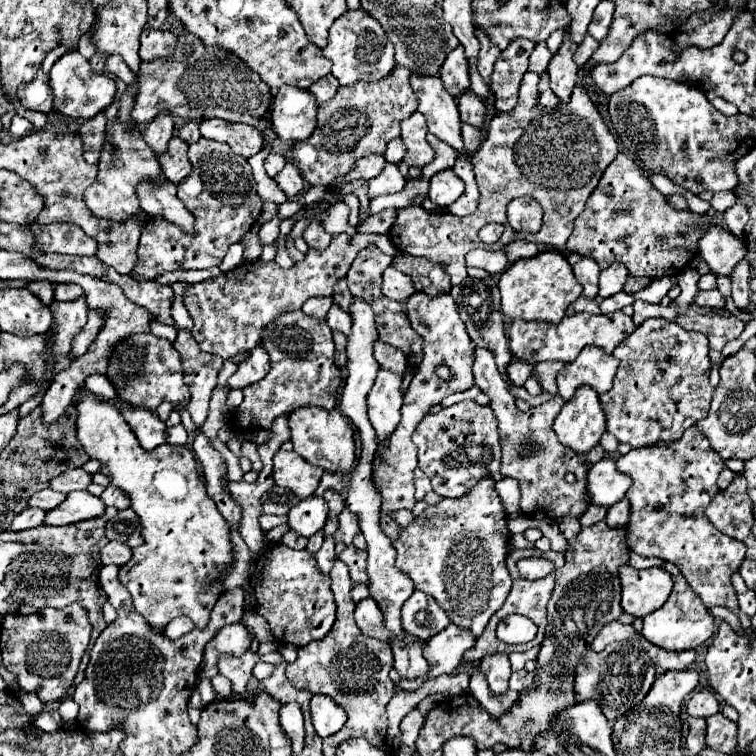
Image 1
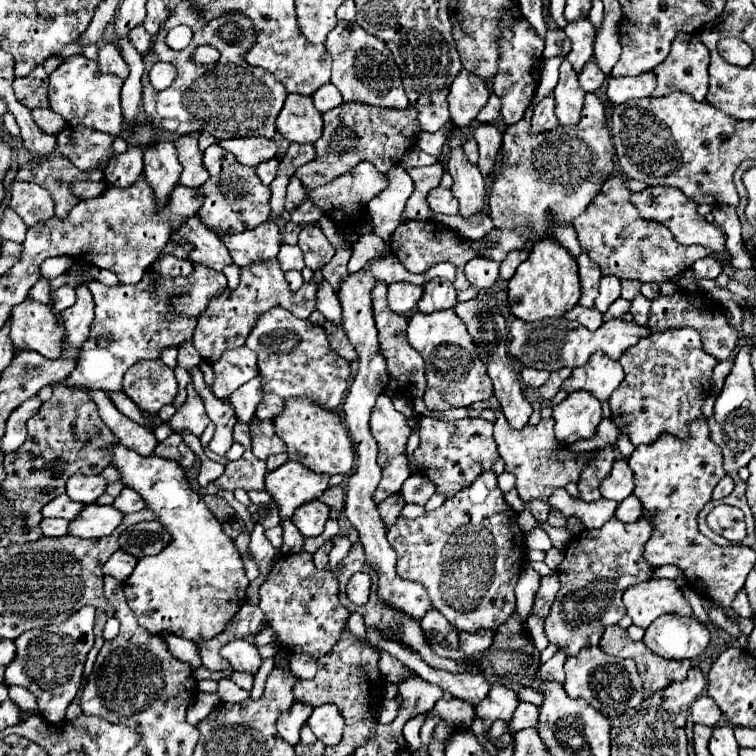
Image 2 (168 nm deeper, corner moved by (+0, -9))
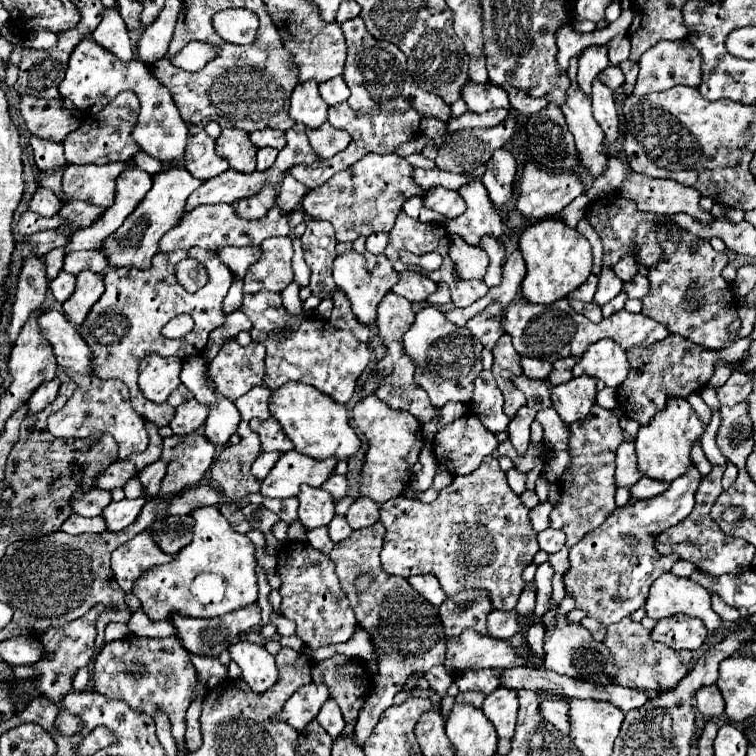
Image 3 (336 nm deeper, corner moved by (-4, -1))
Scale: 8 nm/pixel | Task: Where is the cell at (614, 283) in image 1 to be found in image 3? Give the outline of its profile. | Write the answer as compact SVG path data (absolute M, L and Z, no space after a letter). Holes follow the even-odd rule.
M602 269L602 275L600 275L600 283L598 283L598 291L596 291L596 297L594 297L594 303L598 303L600 307L606 305L608 301L612 301L620 291L622 291L622 281L616 277L616 273L612 269Z

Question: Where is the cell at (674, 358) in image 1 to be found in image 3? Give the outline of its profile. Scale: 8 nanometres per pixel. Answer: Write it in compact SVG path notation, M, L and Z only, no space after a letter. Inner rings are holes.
M668 335L666 339L648 345L648 347L630 347L628 353L628 363L630 363L630 373L626 381L618 387L618 405L622 407L626 417L632 417L640 425L648 425L658 411L662 411L668 403L668 399L678 397L678 399L688 399L690 393L696 393L700 387L704 387L712 373L714 365L718 361L736 361L746 355L748 349L748 337L736 339L732 345L726 349L714 351L706 349L694 341L688 341L682 335Z

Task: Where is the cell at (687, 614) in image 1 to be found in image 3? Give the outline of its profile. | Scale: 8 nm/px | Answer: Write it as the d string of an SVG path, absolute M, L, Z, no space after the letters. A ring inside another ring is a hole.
M686 615L660 619L652 629L654 641L660 641L676 651L680 649L696 651L706 641L706 635L708 635L708 629L702 625L702 621Z

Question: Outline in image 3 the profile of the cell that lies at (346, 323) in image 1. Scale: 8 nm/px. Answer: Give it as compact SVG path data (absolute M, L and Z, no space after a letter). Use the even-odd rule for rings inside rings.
M310 219L300 239L302 239L306 263L310 265L312 271L310 277L312 295L320 299L332 299L332 293L336 289L332 279L332 261L336 257L334 247L338 243L334 235L334 227L326 221Z

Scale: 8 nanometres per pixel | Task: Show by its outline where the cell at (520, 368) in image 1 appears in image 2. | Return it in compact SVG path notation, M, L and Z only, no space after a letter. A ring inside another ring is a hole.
M522 369L520 377L528 387L540 387L544 381L548 381L548 371L538 371L538 369Z

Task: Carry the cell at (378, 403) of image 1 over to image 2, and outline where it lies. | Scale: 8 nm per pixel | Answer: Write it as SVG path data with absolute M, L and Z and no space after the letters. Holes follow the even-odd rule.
M378 395L378 401L372 409L372 415L370 415L370 433L372 437L376 439L378 443L378 465L382 467L382 481L374 493L374 501L376 503L382 503L386 497L394 495L400 491L402 483L412 475L410 473L410 467L408 467L408 459L404 455L406 451L406 441L410 437L410 427L406 425L406 417L402 413L398 413L390 401L388 395Z

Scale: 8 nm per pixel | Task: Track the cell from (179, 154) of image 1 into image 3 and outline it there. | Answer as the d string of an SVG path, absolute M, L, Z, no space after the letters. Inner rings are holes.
M202 125L188 127L188 145L184 153L184 167L200 181L216 177L228 169L228 161L214 151L214 139L208 137Z

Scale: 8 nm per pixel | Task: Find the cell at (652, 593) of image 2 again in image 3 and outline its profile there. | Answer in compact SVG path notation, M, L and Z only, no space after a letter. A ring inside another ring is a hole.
M664 573L650 587L646 615L652 619L662 619L676 613L702 619L708 631L714 631L722 625L722 619L710 607L710 593L706 589L698 587L690 579Z

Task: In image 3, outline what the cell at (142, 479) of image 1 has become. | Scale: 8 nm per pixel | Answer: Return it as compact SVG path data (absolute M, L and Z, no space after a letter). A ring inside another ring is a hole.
M198 507L190 513L194 519L194 537L190 545L180 549L170 563L150 567L142 573L142 577L134 583L134 595L142 603L142 611L152 621L168 619L174 613L186 617L222 617L234 609L244 605L256 603L258 599L258 585L256 585L256 559L254 559L254 545L246 535L240 535L232 529L232 525L222 517L218 507Z

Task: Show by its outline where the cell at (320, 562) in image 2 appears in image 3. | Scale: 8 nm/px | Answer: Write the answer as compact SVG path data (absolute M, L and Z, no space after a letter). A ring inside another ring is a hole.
M328 527L310 529L308 535L306 535L306 541L308 541L314 549L322 551L324 555L328 555L328 553L332 551L332 547L334 547L334 543L332 543L332 539L330 539L330 535L328 535Z

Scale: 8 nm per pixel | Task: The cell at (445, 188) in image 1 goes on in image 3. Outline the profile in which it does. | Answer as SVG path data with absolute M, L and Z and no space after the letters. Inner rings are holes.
M444 187L428 189L424 193L424 205L436 213L442 213L448 219L462 215L462 211L466 209L460 193L452 191L452 189L444 189Z

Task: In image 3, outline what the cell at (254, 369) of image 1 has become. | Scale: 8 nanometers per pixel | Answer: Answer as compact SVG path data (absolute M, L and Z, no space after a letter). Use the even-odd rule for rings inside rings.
M254 385L248 393L244 393L242 397L238 397L234 401L234 405L238 407L242 419L250 421L254 417L258 417L258 419L270 417L268 401L270 401L270 389L264 387L264 385Z

